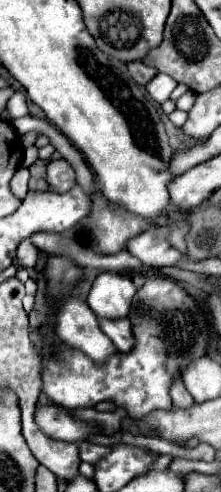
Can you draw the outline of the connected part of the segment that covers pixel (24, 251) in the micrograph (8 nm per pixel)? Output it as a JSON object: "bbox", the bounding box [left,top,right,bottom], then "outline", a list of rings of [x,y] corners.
{"bbox":[16,239,38,267],"outline":[[[24,239],[20,245],[18,245],[18,251],[16,251],[16,259],[20,265],[24,267],[34,267],[36,261],[38,261],[38,249],[32,245],[30,239]]]}

